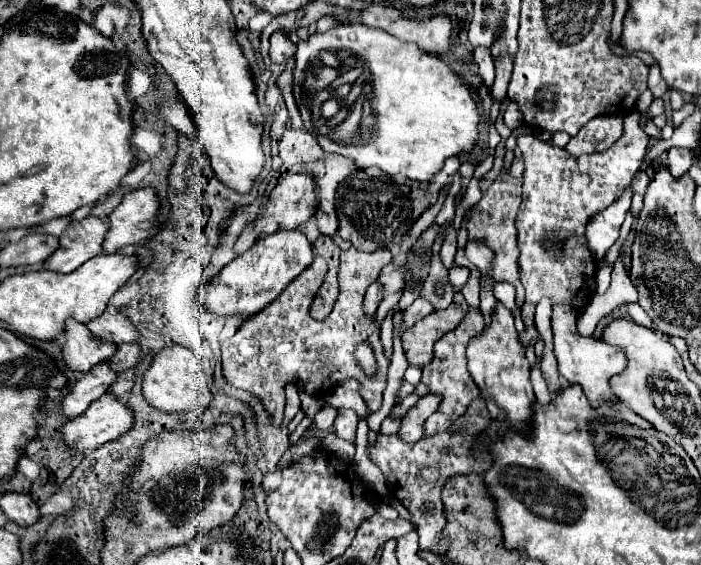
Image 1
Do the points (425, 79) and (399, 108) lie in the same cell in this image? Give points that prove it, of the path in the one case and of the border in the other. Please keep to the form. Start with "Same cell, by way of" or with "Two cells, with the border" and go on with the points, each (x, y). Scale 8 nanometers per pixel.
Same cell, by way of (415, 96)

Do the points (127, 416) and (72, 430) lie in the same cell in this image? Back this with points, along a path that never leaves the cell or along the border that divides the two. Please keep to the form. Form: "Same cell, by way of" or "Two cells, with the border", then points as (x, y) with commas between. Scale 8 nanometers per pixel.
Same cell, by way of (100, 424)

